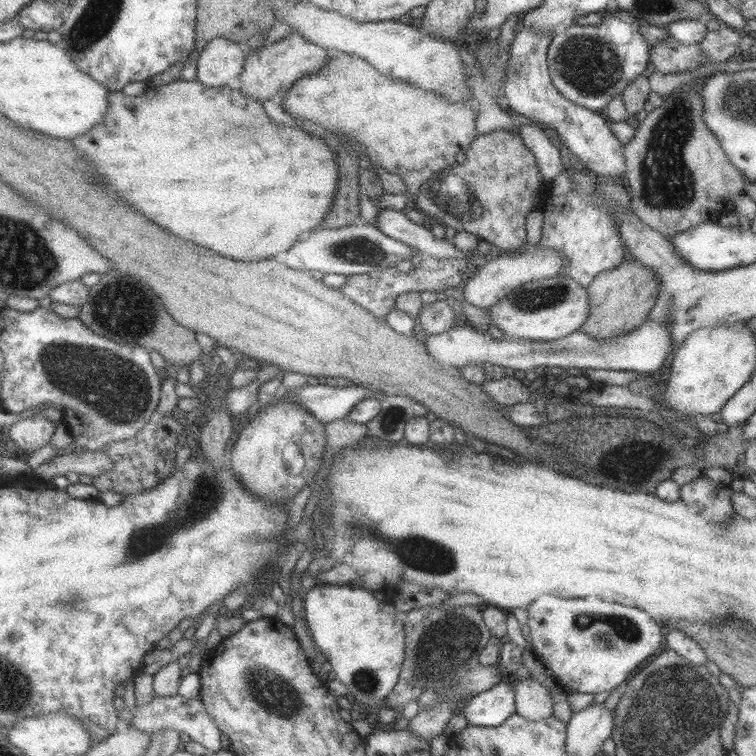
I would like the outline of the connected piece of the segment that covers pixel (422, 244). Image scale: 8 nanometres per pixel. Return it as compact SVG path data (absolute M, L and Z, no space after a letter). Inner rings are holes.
M385 209L375 216L375 228L385 236L389 236L416 248L423 255L438 259L459 259L463 263L468 256L462 250L457 250L452 243L444 238L435 238L425 225L413 224L400 211Z

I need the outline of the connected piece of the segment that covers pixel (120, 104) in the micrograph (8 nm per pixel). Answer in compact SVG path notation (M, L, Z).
M183 78L158 88L151 86L141 96L129 96L123 91L110 91L108 97L109 106L104 119L83 136L75 138L73 144L77 144L81 156L91 160L95 172L101 176L103 182L107 182L113 190L117 190L121 198L125 196L125 200L133 204L137 210L141 210L147 218L155 218L157 224L169 228L173 234L191 240L195 244L203 244L213 251L221 252L221 255L227 258L252 263L263 259L281 258L295 246L295 243L317 229L327 218L327 212L331 210L331 202L335 200L334 192L338 187L338 176L335 176L336 158L321 138L311 135L307 130L297 130L295 127L283 126L273 121L265 112L265 106L256 98L251 98L231 86L213 88L199 82L198 79L186 81Z

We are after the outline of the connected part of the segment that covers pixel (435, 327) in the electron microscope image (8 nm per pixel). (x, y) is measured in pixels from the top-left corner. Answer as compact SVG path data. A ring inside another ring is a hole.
M436 300L422 306L417 316L417 330L423 334L441 334L456 324L447 301Z

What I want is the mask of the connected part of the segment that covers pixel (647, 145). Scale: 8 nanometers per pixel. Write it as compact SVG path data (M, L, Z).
M697 68L689 70L687 79L679 87L672 93L661 96L662 103L659 107L648 108L648 113L634 130L631 140L623 146L623 183L631 199L631 211L642 224L664 237L695 228L701 223L716 223L721 216L732 212L733 198L744 194L743 186L747 183L741 173L729 163L717 139L703 124L702 102L698 94L703 77L696 70Z

